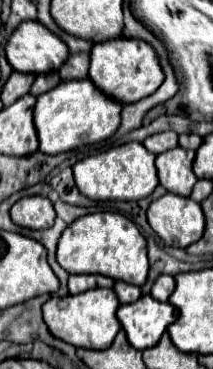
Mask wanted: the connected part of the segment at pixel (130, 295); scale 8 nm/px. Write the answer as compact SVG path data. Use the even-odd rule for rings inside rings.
M116 281L114 291L116 291L120 303L132 303L132 301L136 301L140 297L140 287L124 283L124 281Z

